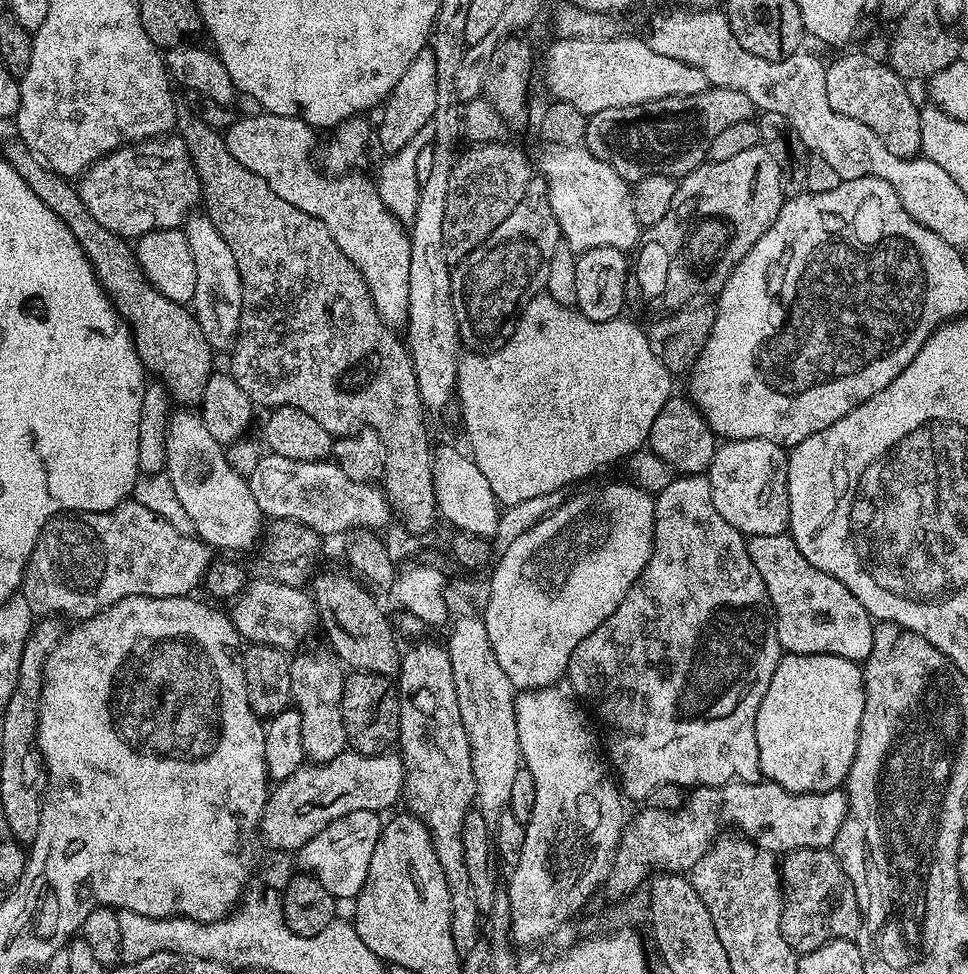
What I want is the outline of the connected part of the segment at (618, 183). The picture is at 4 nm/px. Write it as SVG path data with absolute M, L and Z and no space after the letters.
M590 154L590 160L582 162L590 164L576 166L578 178L574 180L578 182L550 182L546 185L548 209L554 214L563 243L576 254L598 246L635 249L641 243L642 225L634 214L630 184L620 177L623 175L609 161L594 158L594 154Z

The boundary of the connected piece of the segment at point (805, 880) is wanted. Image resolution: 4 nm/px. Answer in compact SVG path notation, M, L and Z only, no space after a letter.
M799 848L787 853L779 865L782 877L780 929L798 954L813 952L831 940L851 940L860 932L860 907L846 870L827 848Z

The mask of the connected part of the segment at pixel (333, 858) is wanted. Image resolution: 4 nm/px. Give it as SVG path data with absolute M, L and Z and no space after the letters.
M354 810L352 814L346 814L330 826L323 828L314 838L310 838L300 849L300 864L305 873L311 874L330 890L330 894L337 901L355 901L356 895L362 890L366 882L366 874L370 870L370 857L374 855L374 846L378 846L381 817L370 810Z

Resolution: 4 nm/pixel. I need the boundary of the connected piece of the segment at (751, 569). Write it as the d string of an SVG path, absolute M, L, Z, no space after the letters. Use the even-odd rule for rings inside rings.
M677 475L664 489L655 493L654 499L656 525L652 531L652 557L648 559L648 565L630 586L630 590L614 612L606 617L589 636L582 638L578 646L574 646L566 673L566 680L572 683L571 691L581 701L589 700L592 703L591 711L594 716L594 711L596 711L595 719L597 721L600 719L604 723L602 744L606 749L607 763L619 777L618 787L621 793L629 801L632 799L640 800L640 802L647 801L650 790L654 790L654 786L663 784L707 786L709 784L730 784L733 780L752 782L761 779L758 742L756 741L756 715L758 706L766 694L766 686L770 686L770 678L774 678L774 670L782 655L780 640L776 636L772 600L768 597L768 591L762 582L762 574L758 574L754 562L750 562L745 537L734 526L730 526L730 522L726 522L726 518L722 518L718 510L714 510L714 498L710 498L710 482L707 475ZM720 664L734 664L734 666L740 666L740 670L754 670L754 676L746 676L746 678L752 678L758 682L756 688L746 688L746 692L752 692L752 694L746 698L746 702L738 704L738 710L734 710L728 722L720 722Z

